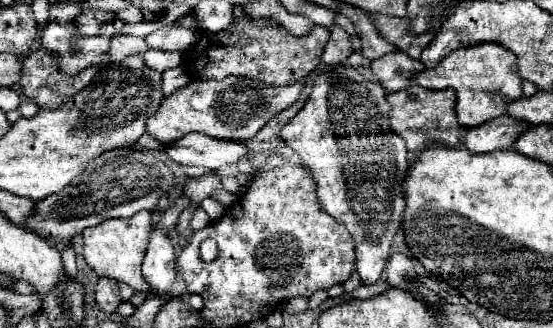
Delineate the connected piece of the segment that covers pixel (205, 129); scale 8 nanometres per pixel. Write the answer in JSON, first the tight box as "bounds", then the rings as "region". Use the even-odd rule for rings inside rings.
{"bounds":[147,77,303,145],"region":[[[225,77],[223,81],[193,79],[191,83],[173,91],[169,97],[161,101],[157,113],[147,119],[147,131],[163,145],[173,143],[193,131],[199,131],[217,139],[231,139],[231,141],[249,139],[249,137],[255,137],[257,131],[277,111],[283,111],[285,107],[295,103],[301,87],[303,87],[303,81],[297,81],[285,87],[265,89],[261,85],[255,85],[251,79],[243,79],[243,77]]]}

